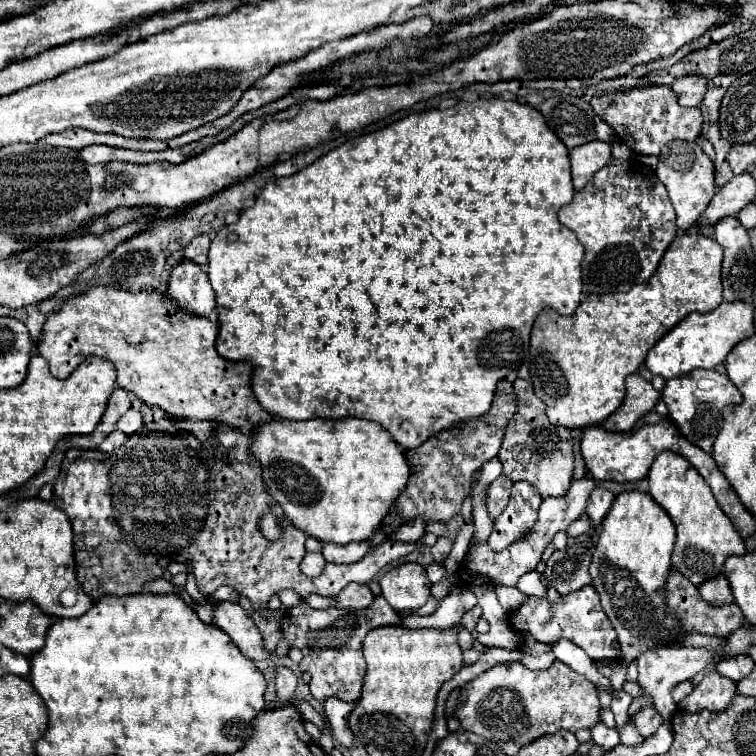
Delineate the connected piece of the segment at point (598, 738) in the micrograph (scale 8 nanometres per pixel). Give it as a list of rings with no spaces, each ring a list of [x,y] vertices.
[[[598,722],[592,728],[592,740],[594,740],[594,744],[604,746],[606,750],[612,750],[614,746],[620,744],[620,734],[616,728],[608,728],[604,722]]]

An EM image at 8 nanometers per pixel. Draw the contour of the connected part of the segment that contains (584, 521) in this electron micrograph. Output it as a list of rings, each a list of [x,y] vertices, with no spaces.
[[[582,516],[582,518],[578,518],[578,520],[572,524],[572,530],[566,530],[566,534],[568,534],[570,538],[576,538],[576,536],[580,536],[580,534],[588,532],[590,528],[592,528],[592,524],[588,522],[588,518],[586,518],[586,516]]]

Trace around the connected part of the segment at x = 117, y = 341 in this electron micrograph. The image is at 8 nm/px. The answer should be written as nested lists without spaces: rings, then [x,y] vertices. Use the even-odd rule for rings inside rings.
[[[96,286],[86,294],[68,300],[60,312],[48,316],[42,344],[38,342],[38,354],[50,362],[50,372],[56,378],[68,378],[88,356],[110,360],[116,368],[116,386],[134,392],[136,398],[150,408],[164,410],[168,418],[182,422],[186,427],[184,431],[196,434],[200,442],[206,442],[214,438],[216,428],[222,424],[232,428],[256,428],[274,420],[270,412],[264,412],[252,392],[254,366],[246,362],[228,362],[216,352],[218,332],[218,322],[188,314],[166,294],[144,290],[132,294],[112,286]]]

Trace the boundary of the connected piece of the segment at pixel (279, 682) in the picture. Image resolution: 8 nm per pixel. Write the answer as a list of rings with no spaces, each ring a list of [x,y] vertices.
[[[284,668],[286,674],[280,670],[278,676],[276,676],[276,690],[278,690],[278,696],[276,696],[276,704],[278,706],[286,706],[296,690],[296,676],[292,670]]]

